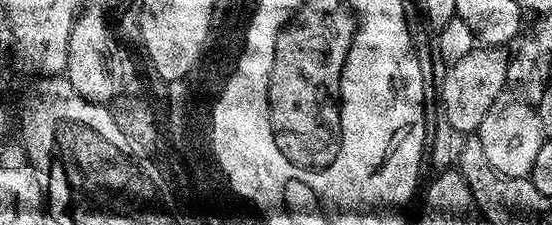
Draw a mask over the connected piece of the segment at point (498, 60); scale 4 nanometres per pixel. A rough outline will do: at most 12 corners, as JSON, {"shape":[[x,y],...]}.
{"shape":[[479,45],[442,72],[446,126],[478,132],[508,86],[506,50]]}

